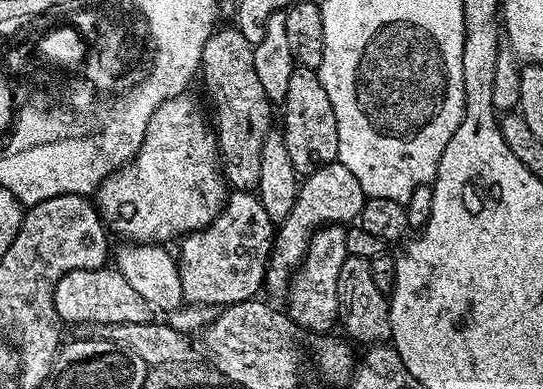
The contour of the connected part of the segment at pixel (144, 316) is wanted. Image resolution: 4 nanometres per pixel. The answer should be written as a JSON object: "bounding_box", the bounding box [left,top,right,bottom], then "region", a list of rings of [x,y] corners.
{"bounding_box":[53,265,151,325],"region":[[[106,265],[99,269],[79,269],[67,273],[55,285],[53,294],[55,313],[62,324],[69,323],[106,323],[107,325],[123,325],[127,321],[150,322],[151,308],[139,292],[127,282],[127,277],[112,266]]]}

